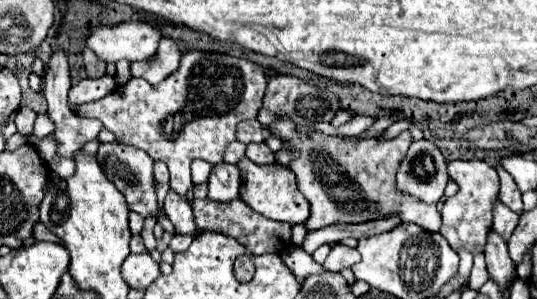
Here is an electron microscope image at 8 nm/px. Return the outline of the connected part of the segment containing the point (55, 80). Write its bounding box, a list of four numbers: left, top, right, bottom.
[43,48,103,158]

